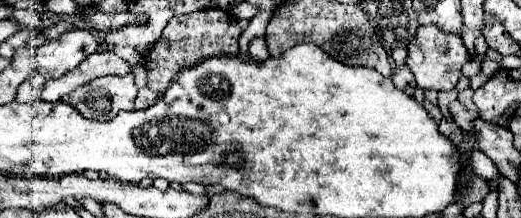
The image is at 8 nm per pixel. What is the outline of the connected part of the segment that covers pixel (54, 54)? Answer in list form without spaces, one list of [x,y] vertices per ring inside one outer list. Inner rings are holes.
[[[79,27],[71,29],[37,49],[37,73],[46,81],[49,77],[61,77],[61,73],[75,69],[85,57],[95,53],[97,47],[97,39],[91,31]]]

